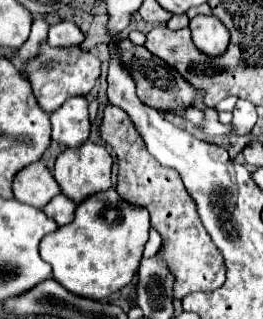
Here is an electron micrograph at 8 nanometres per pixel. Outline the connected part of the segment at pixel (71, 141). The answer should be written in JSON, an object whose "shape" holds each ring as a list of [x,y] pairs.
{"shape":[[[70,97],[60,109],[50,115],[52,139],[66,147],[80,147],[90,133],[86,97]]]}

